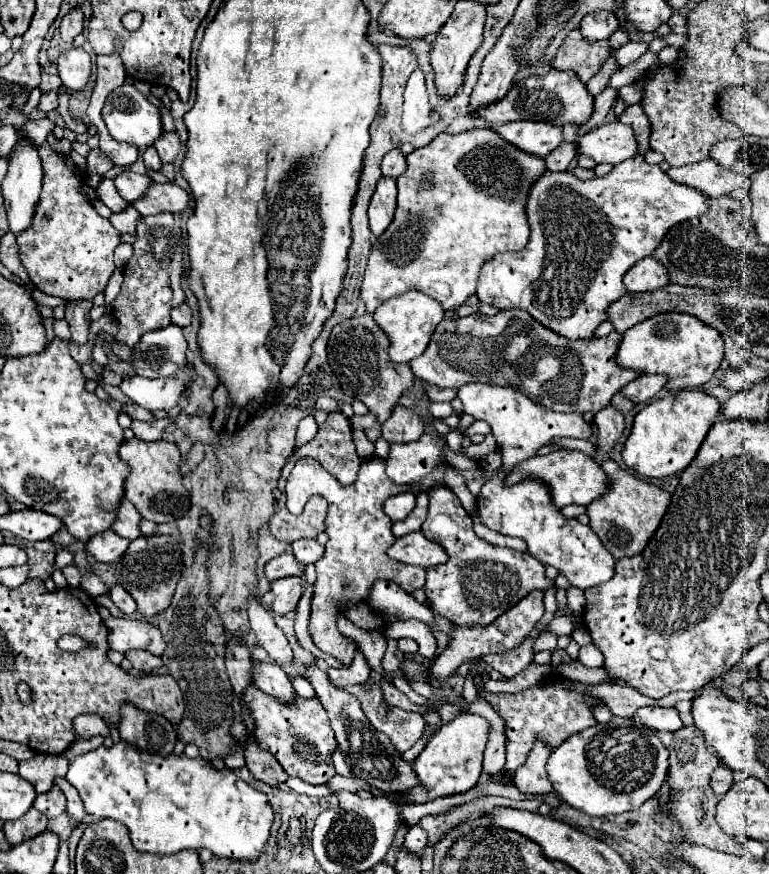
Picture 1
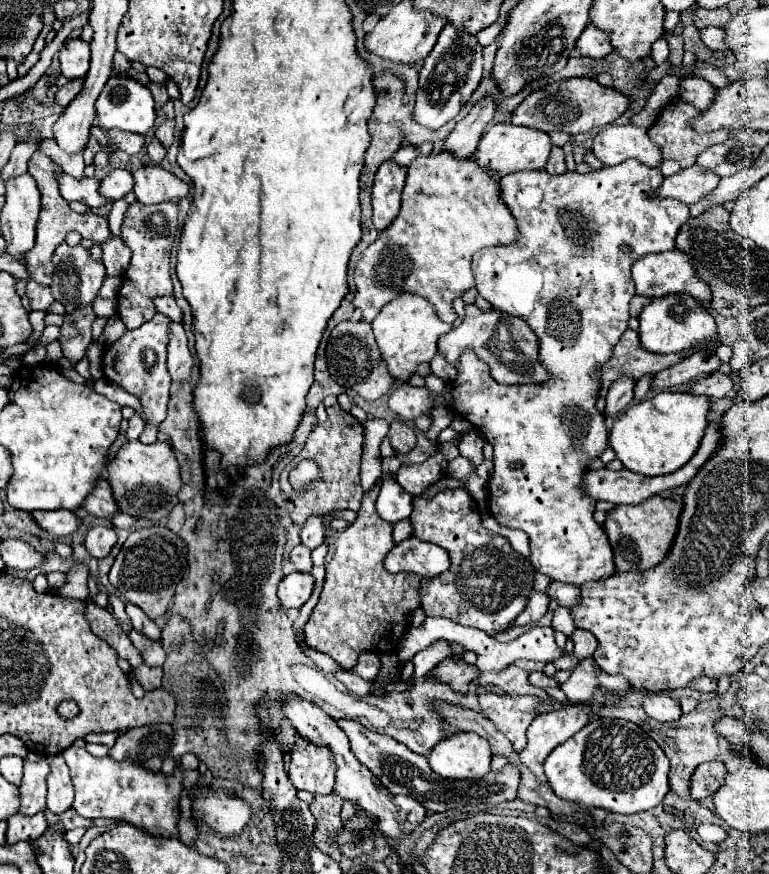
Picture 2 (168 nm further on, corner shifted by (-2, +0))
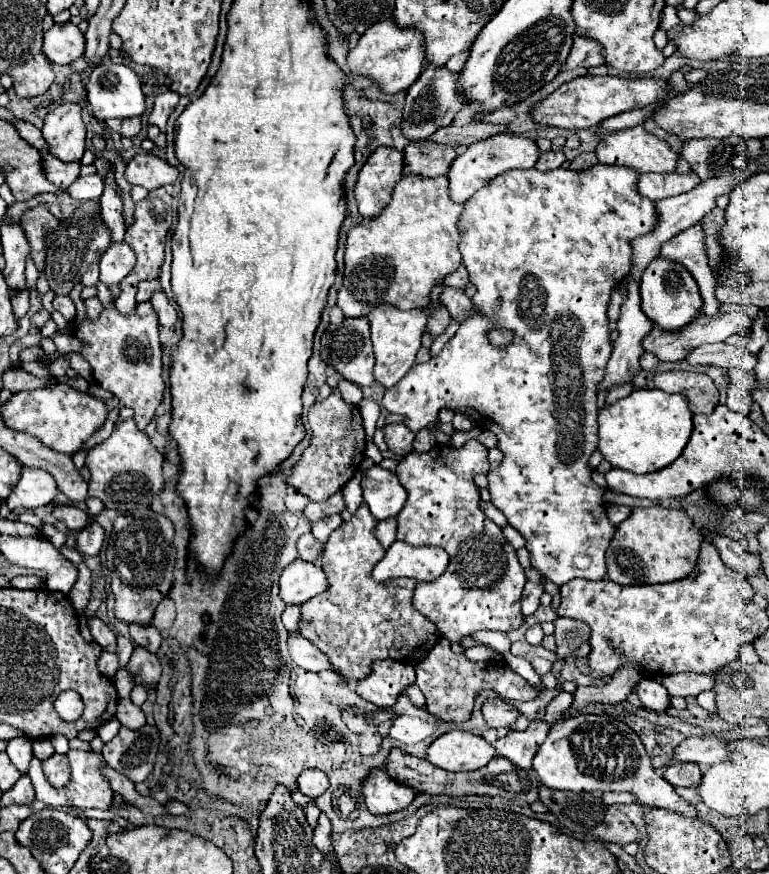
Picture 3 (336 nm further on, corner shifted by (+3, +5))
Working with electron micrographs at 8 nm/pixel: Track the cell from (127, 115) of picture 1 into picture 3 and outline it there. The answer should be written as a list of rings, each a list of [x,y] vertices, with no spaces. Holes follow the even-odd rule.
[[[114,62],[98,64],[88,76],[86,94],[88,94],[88,104],[92,106],[92,114],[98,120],[132,118],[132,116],[142,116],[144,112],[144,94],[140,88],[140,78],[132,68],[124,64],[114,64]]]

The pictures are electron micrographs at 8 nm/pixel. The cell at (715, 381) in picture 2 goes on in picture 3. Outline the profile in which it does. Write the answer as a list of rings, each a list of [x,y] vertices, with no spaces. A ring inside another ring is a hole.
[[[668,370],[656,374],[652,382],[664,392],[684,394],[692,414],[712,414],[718,406],[718,390],[706,374]]]

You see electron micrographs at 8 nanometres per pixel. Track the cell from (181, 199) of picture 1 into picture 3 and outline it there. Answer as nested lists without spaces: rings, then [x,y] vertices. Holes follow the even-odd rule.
[[[150,152],[136,154],[126,166],[126,180],[136,186],[142,186],[146,190],[154,190],[154,188],[172,184],[178,176],[180,176],[178,168],[170,166],[166,160],[150,154]]]

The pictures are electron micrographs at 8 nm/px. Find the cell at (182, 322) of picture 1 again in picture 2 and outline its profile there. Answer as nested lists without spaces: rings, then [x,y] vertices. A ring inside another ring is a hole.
[[[159,297],[159,299],[155,299],[155,307],[157,307],[159,313],[167,315],[171,321],[183,323],[183,311],[179,309],[179,305],[175,303],[173,297]]]

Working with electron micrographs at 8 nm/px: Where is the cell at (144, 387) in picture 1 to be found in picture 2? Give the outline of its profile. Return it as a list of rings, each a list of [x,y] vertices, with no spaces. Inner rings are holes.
[[[181,323],[169,325],[169,347],[167,347],[167,367],[171,371],[173,383],[185,383],[191,377],[193,357],[187,349],[187,337]]]

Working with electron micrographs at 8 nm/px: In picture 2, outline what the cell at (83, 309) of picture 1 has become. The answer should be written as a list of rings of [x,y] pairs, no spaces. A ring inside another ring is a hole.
[[[63,243],[53,253],[53,265],[55,265],[55,273],[53,273],[51,291],[57,301],[65,299],[67,313],[73,313],[75,309],[83,309],[95,301],[95,297],[103,285],[103,279],[105,279],[105,267],[101,261],[95,261],[89,255],[89,249],[85,249],[81,245],[69,247],[67,243]]]

